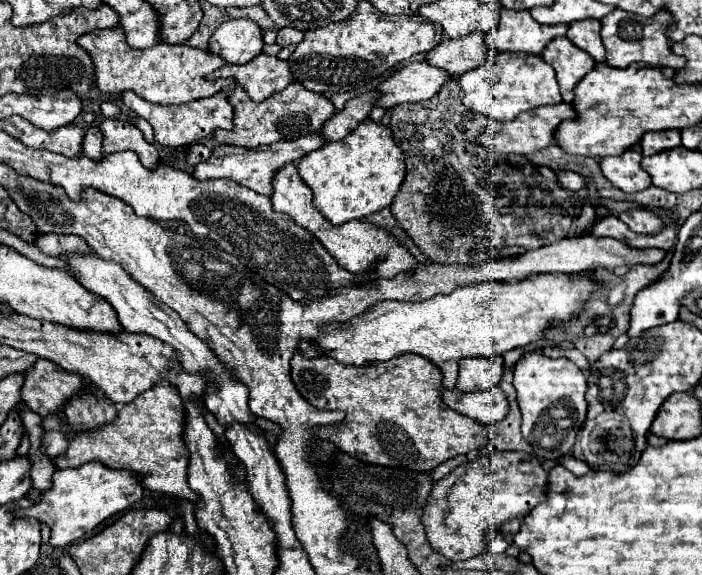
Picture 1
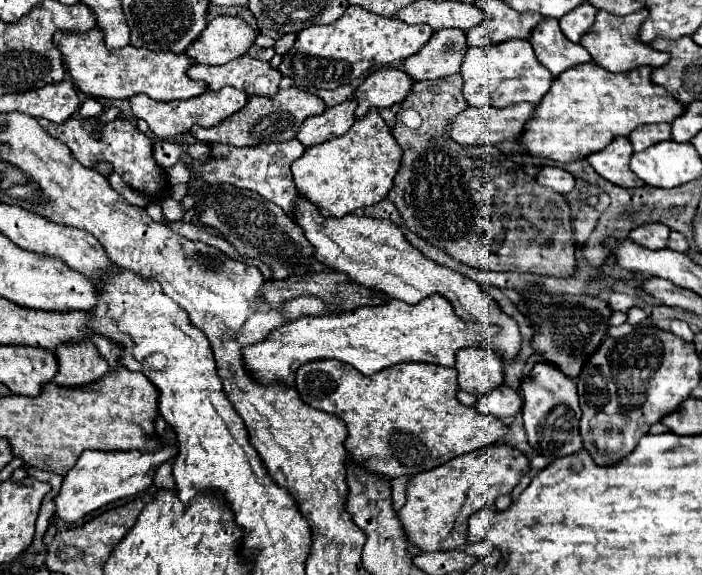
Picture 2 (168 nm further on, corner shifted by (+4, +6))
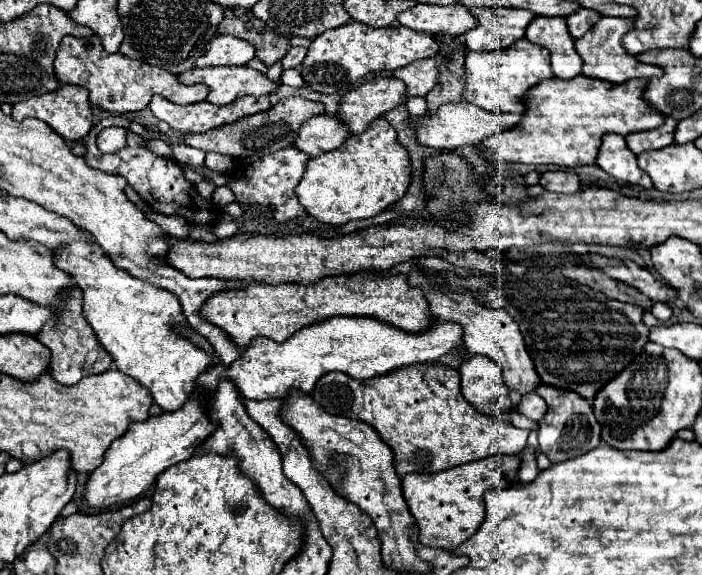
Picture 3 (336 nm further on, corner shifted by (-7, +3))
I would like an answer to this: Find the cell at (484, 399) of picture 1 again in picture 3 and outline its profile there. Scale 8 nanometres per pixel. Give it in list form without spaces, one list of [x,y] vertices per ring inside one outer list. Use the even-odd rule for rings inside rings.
[[[533,391],[521,397],[521,403],[517,405],[517,411],[533,421],[541,421],[541,417],[547,413],[547,403]]]

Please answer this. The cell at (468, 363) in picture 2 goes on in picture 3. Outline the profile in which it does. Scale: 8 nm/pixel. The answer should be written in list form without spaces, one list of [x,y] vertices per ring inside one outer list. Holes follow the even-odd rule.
[[[473,355],[463,361],[459,373],[461,393],[479,413],[503,415],[511,411],[509,389],[503,385],[503,375],[495,361],[483,355]]]

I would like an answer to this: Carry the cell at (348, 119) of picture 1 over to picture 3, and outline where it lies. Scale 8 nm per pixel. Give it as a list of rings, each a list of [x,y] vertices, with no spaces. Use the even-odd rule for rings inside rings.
[[[317,115],[307,119],[299,127],[293,147],[297,147],[309,157],[317,157],[327,151],[339,149],[347,137],[349,137],[349,129],[337,117]]]

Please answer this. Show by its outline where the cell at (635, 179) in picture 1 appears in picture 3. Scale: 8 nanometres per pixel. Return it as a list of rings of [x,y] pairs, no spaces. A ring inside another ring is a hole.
[[[605,133],[601,137],[601,147],[597,153],[597,165],[609,173],[611,177],[619,179],[619,181],[627,181],[633,185],[641,185],[643,189],[651,189],[651,177],[647,177],[647,173],[643,173],[637,165],[637,157],[635,153],[631,153],[631,149],[627,149],[627,143],[621,135],[615,133]]]

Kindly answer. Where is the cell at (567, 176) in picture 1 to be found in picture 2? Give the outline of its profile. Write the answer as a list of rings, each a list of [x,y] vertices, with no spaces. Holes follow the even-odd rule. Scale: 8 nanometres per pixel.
[[[544,166],[540,170],[540,174],[536,176],[536,180],[540,186],[552,188],[560,194],[568,194],[574,188],[574,176],[562,168],[556,168],[556,166]]]

